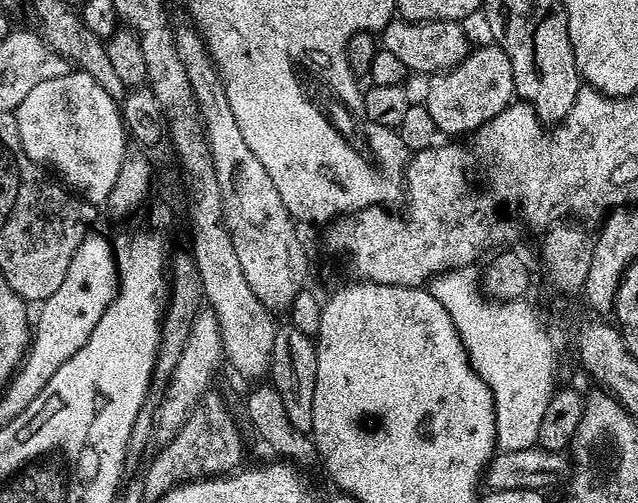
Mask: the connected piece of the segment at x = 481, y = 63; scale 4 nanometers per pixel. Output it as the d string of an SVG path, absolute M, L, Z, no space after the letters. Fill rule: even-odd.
M499 43L484 44L481 48L473 47L462 62L458 62L445 72L438 72L427 77L428 89L422 96L426 110L430 110L437 129L444 132L468 132L479 129L480 125L493 120L503 108L513 103L516 87L514 70L510 58Z

